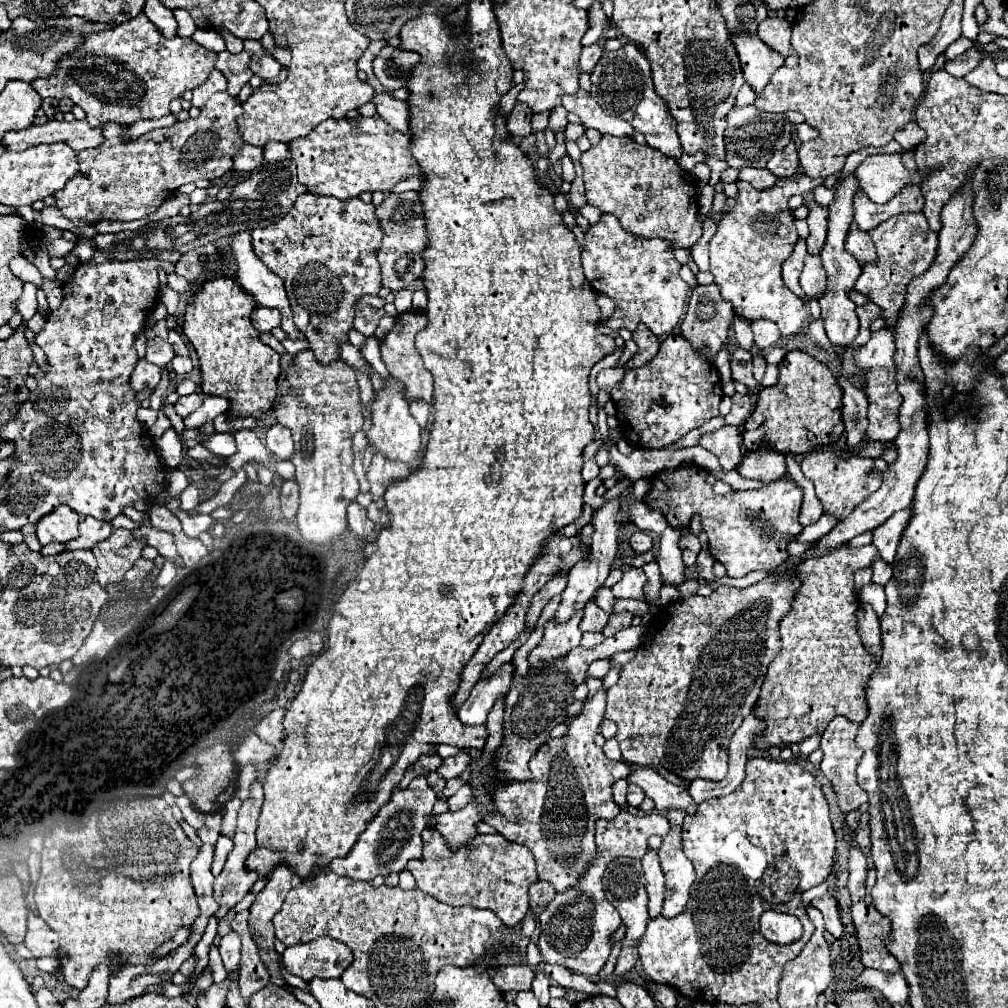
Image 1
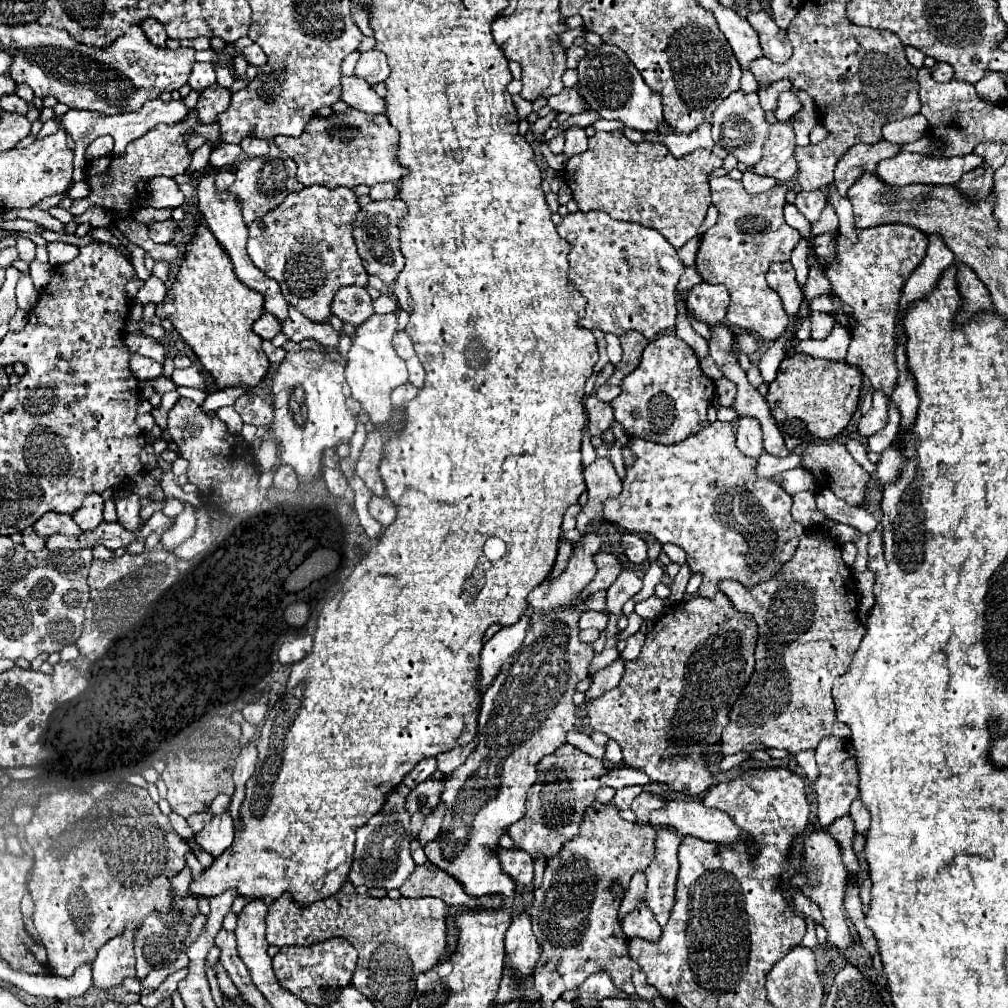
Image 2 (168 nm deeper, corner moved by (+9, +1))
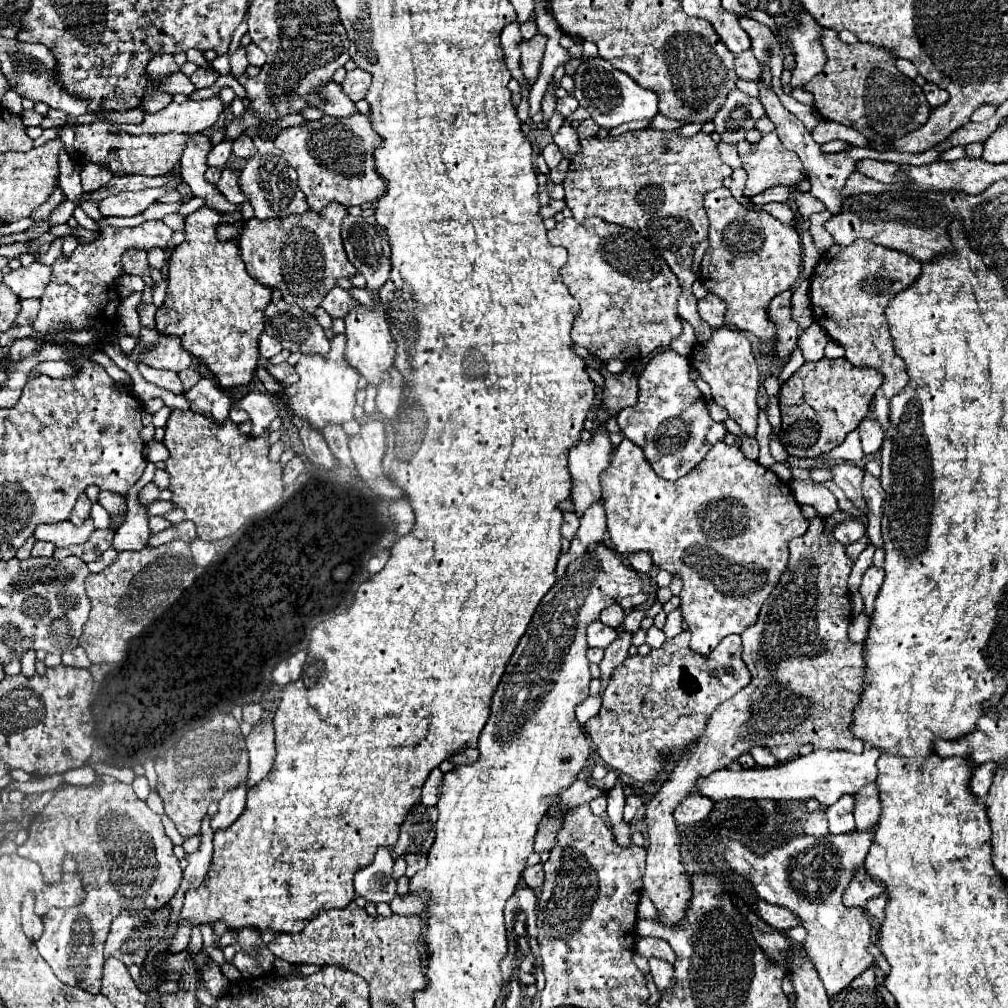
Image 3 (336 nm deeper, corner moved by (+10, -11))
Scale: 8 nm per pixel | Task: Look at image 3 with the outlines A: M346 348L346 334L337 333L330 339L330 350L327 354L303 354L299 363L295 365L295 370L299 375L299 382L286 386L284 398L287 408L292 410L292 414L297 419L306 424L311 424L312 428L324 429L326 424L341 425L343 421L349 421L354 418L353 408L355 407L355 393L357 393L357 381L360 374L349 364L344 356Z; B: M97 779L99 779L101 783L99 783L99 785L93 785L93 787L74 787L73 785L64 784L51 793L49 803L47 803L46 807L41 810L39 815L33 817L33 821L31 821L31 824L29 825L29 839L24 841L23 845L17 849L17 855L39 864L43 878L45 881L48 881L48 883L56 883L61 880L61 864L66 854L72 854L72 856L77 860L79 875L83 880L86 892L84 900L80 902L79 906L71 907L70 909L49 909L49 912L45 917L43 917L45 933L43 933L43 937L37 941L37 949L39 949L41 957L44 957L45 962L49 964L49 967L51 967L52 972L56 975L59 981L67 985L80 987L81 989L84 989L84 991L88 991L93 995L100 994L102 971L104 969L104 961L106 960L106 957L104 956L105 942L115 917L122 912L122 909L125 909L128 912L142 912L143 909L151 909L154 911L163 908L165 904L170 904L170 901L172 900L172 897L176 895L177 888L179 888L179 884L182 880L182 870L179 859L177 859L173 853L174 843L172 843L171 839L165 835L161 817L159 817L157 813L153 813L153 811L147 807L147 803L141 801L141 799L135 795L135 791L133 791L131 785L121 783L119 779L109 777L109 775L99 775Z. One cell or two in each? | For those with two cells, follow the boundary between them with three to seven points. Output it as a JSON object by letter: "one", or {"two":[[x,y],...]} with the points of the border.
{"A":"one","B":"one"}

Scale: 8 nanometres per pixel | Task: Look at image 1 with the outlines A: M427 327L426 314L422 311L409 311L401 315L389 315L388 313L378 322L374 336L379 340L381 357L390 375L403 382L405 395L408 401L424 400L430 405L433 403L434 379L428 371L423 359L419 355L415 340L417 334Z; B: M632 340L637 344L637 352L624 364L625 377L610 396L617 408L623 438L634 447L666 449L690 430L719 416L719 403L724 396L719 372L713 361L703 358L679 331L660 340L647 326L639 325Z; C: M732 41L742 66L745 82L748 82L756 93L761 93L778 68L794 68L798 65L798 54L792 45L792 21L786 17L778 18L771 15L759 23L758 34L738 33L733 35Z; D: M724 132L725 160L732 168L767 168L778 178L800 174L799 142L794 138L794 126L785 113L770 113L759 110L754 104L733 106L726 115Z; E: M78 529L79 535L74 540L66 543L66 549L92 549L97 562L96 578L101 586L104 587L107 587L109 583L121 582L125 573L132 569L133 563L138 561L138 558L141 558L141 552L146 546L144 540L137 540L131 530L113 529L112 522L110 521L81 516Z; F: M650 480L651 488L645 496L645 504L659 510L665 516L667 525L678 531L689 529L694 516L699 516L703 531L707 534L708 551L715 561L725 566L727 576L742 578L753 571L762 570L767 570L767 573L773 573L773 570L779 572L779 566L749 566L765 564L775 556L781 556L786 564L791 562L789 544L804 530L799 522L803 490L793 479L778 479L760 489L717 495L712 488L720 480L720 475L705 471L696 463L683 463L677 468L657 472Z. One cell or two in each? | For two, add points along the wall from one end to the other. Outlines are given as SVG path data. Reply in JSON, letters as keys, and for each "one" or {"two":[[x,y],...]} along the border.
{"A":{"two":[[396,315],[395,325],[381,343]]},"B":{"two":[[661,340],[655,355],[643,365],[626,371]]},"C":{"two":[[758,34],[780,55],[784,66]]},"D":{"two":[[793,138],[770,156],[766,166]]},"E":{"two":[[113,529],[107,537],[98,541],[92,549]]},"F":"one"}

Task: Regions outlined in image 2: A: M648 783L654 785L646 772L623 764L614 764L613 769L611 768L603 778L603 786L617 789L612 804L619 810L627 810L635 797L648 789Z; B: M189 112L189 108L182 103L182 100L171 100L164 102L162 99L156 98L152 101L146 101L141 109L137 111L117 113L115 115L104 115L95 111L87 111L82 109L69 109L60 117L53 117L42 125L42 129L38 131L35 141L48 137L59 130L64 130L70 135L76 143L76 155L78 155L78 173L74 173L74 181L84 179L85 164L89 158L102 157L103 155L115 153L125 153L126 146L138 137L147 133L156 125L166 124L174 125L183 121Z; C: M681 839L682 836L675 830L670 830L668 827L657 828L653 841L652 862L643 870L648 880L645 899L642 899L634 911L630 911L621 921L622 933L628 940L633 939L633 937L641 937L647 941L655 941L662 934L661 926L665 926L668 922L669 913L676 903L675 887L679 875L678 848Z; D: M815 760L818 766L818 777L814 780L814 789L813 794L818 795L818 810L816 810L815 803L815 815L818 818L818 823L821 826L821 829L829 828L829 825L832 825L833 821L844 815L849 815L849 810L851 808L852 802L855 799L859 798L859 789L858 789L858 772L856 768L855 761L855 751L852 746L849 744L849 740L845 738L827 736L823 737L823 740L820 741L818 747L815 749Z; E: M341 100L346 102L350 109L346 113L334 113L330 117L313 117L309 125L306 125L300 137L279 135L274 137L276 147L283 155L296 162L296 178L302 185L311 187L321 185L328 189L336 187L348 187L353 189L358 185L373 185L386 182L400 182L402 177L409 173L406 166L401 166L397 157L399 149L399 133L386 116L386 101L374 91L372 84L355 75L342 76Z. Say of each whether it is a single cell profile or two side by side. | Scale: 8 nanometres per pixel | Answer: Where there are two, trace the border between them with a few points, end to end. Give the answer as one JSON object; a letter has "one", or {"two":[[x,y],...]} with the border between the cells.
{"A":{"two":[[645,789],[638,784],[633,784],[620,787],[617,790]]},"B":{"two":[[114,150],[110,136],[103,135],[97,137],[86,149],[84,155],[86,160]]},"C":{"two":[[645,899],[647,906],[660,926]]},"D":"one","E":{"two":[[351,108],[353,107],[372,114],[385,115]]}}

